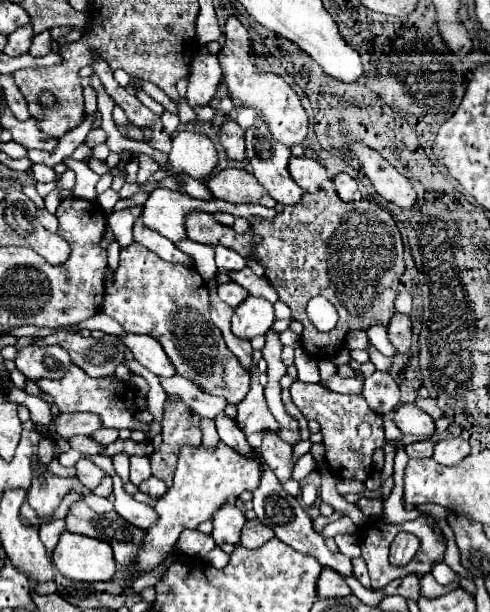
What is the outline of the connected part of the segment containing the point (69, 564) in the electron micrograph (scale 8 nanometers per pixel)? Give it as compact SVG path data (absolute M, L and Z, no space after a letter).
M65 531L53 551L61 575L75 581L111 581L117 573L113 549L107 541Z

